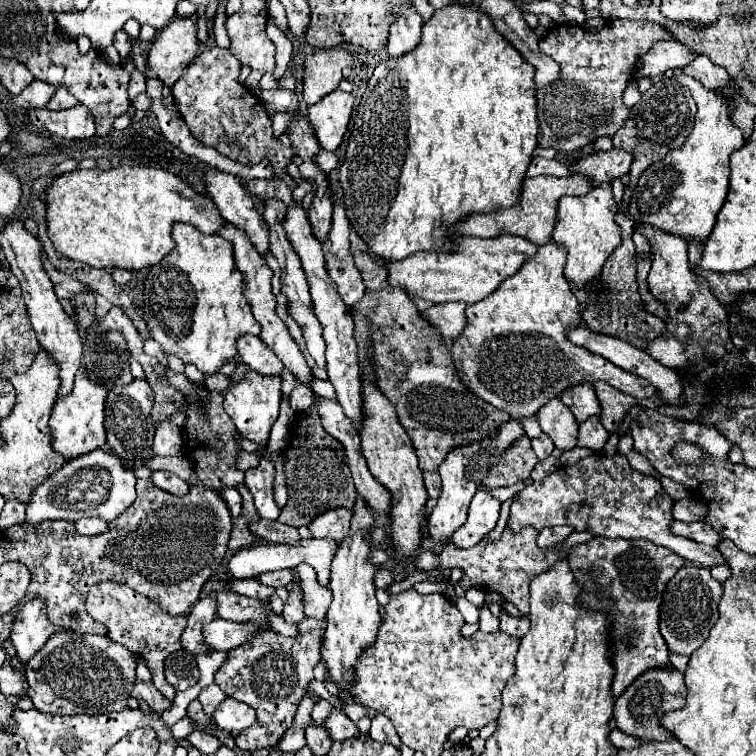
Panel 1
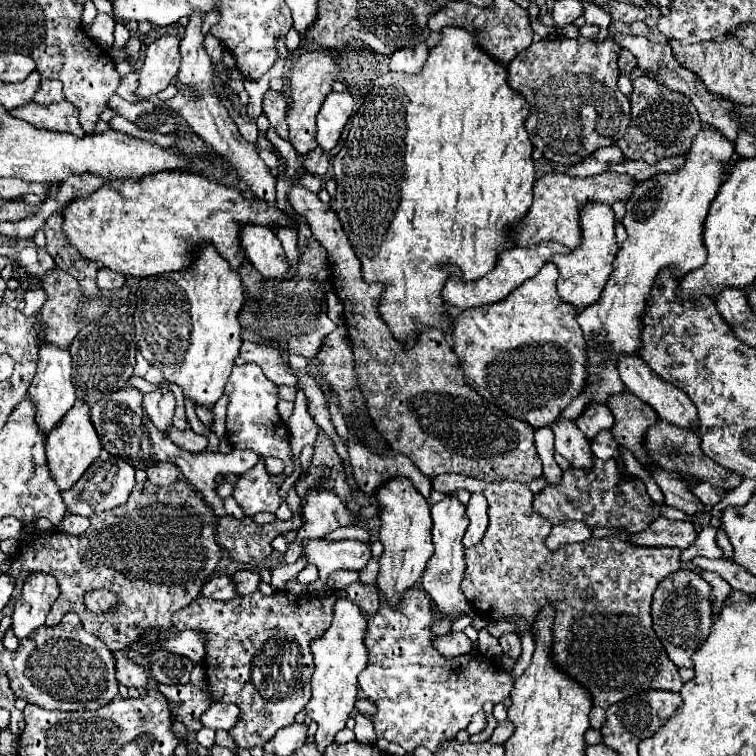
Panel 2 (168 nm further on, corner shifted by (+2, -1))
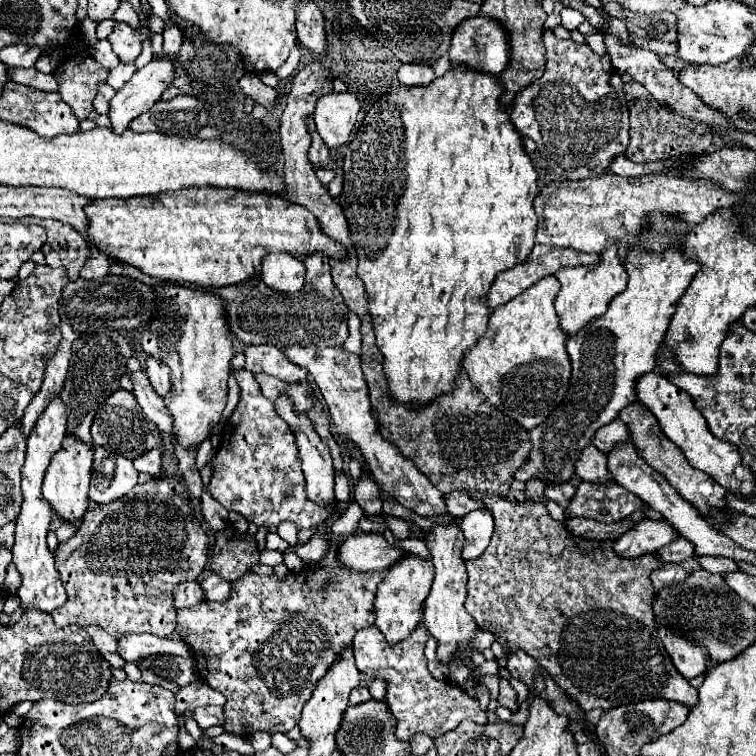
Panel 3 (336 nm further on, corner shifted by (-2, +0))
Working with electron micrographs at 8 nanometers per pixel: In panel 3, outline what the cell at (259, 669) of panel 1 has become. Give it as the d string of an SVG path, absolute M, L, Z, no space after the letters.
M331 539L329 541L329 549L323 555L321 561L317 563L307 563L309 567L303 567L299 573L287 573L285 579L279 579L275 573L271 575L255 575L255 573L247 573L247 577L239 577L239 581L233 581L235 589L231 589L231 597L223 603L199 603L187 609L179 609L177 611L177 627L175 633L187 643L191 645L191 653L195 659L195 667L199 671L199 677L203 683L207 683L211 689L217 689L219 693L225 695L227 703L225 703L225 731L233 733L233 735L243 735L249 737L257 731L267 731L267 733L287 733L289 729L293 729L301 717L301 709L303 705L309 701L311 691L315 689L315 685L319 683L319 679L325 675L325 671L339 659L339 653L343 653L343 649L347 649L347 645L351 645L353 635L359 629L371 627L375 623L375 611L373 611L373 601L375 601L375 593L377 593L377 585L383 581L385 573L375 571L375 573L355 573L351 569L343 569L343 565L339 565L339 559L335 557L337 549L339 549L339 541L341 539Z

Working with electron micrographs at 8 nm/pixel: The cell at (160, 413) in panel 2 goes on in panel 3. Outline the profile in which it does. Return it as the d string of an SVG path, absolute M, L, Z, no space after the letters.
M149 357L145 365L147 365L145 371L147 371L147 377L151 381L151 387L155 389L155 393L159 397L165 397L169 393L169 387L171 387L169 367L163 361L159 361L157 357Z

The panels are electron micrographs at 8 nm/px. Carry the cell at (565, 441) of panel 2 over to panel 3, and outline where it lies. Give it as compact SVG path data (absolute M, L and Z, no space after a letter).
M595 445L587 447L581 453L581 457L575 465L575 471L583 481L589 481L589 483L607 485L607 481L615 481L607 469L607 455L599 453L599 449L595 449Z

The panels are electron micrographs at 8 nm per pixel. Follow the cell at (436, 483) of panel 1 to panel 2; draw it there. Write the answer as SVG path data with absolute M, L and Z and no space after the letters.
M445 473L431 480L433 490L447 494L459 488L483 494L489 502L489 528L479 542L479 546L465 548L465 578L461 582L461 592L469 600L475 612L485 620L509 620L513 614L525 616L529 626L543 604L553 602L557 616L553 624L553 662L581 682L591 694L593 704L599 708L609 708L611 704L639 694L641 690L671 690L679 692L683 680L677 674L677 666L669 660L661 640L651 626L651 600L653 592L663 578L681 568L679 548L651 548L635 546L625 532L607 538L589 538L587 542L575 542L561 546L551 552L545 546L545 538L551 524L535 514L531 500L533 492L527 484L519 482L481 482L467 478L463 474Z

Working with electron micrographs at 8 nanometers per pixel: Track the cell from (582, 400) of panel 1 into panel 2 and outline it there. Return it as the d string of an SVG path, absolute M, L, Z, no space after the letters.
M605 404L587 406L587 410L583 410L583 414L575 420L575 424L591 440L597 432L609 430L613 426L613 414Z

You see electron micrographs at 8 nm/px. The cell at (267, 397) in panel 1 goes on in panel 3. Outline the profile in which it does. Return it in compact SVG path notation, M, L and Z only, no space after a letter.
M239 369L235 378L241 390L241 401L223 429L223 443L211 463L213 475L209 493L227 511L243 515L257 527L279 525L281 521L291 521L299 529L319 527L335 514L337 504L320 507L309 501L291 429L275 413L273 403L263 397L253 373Z

